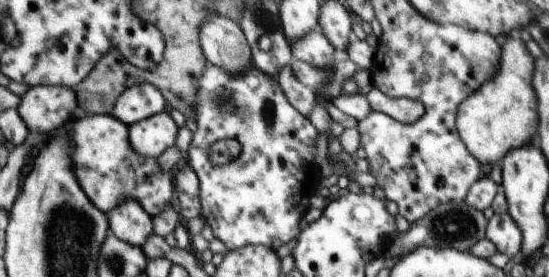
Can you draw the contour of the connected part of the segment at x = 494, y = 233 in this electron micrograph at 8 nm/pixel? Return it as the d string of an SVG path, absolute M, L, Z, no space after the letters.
M508 213L495 214L488 219L486 238L495 245L497 252L507 255L509 259L521 258L522 233Z

